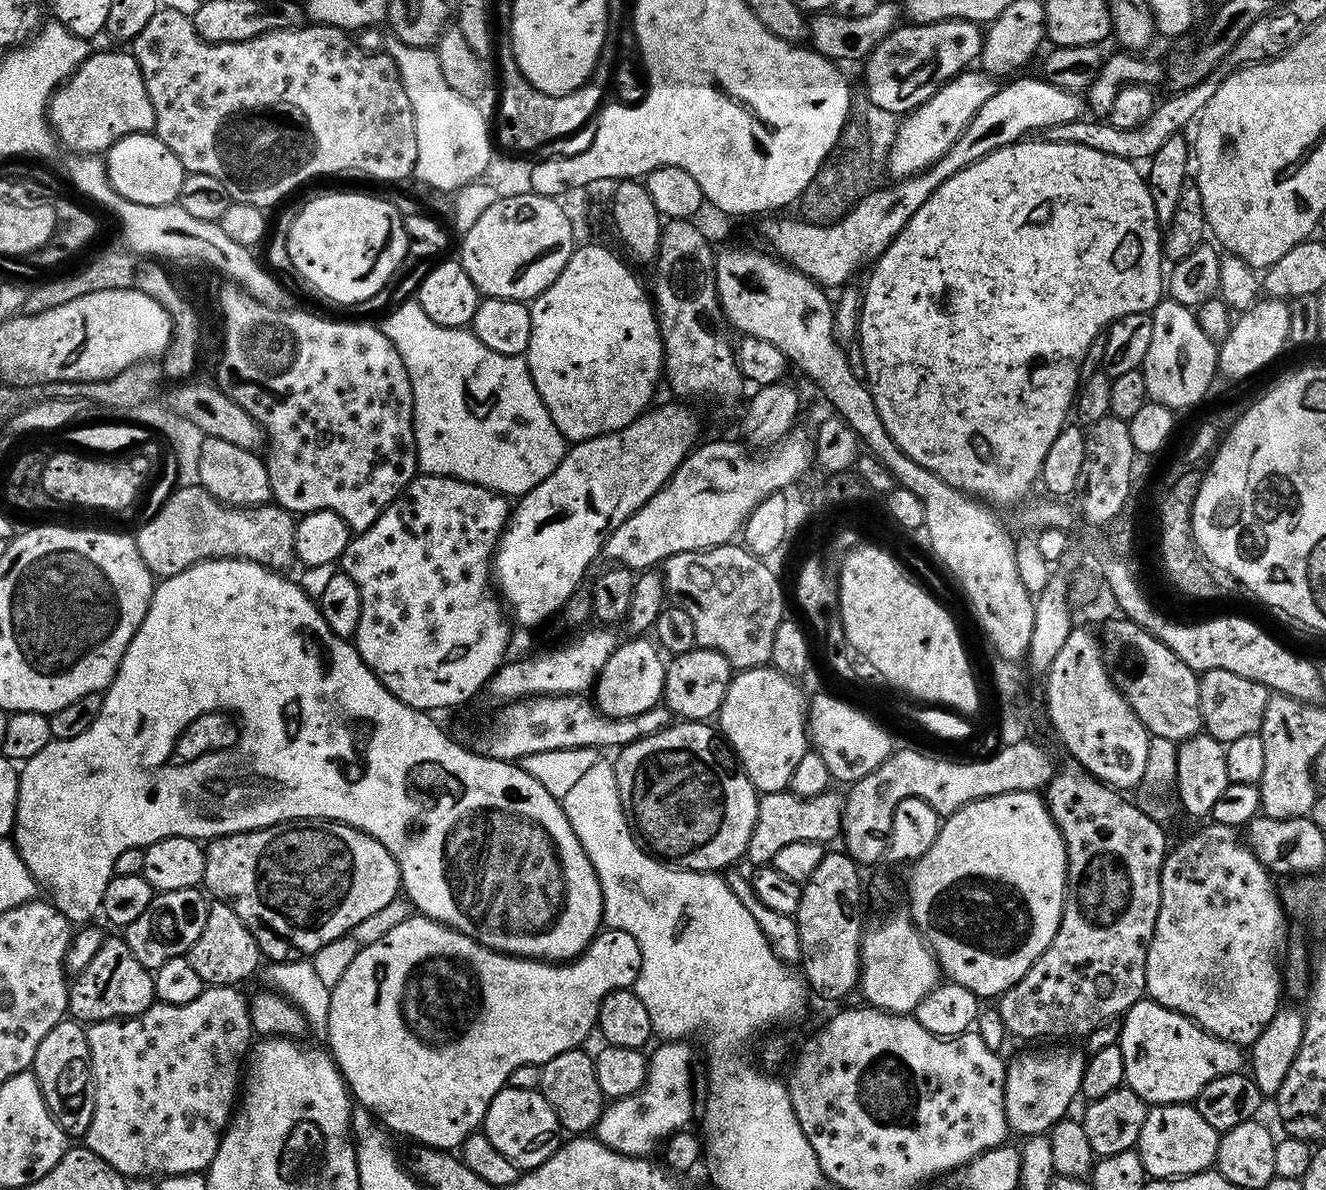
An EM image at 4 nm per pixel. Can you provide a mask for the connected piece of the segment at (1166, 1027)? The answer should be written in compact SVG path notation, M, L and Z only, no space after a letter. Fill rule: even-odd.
M1145 998L1138 1001L1127 1017L1123 1051L1130 1080L1152 1096L1153 1101L1179 1100L1201 1097L1216 1079L1223 1079L1227 1071L1244 1076L1250 1070L1254 1040L1246 1036L1222 1039L1204 1028L1194 1018L1165 1007L1163 1003Z

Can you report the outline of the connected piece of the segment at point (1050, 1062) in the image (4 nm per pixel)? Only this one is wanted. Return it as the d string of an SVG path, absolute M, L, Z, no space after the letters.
M1032 1050L1029 1056L1016 1056L1007 1061L1004 1070L1006 1134L1016 1146L1030 1137L1047 1137L1054 1122L1069 1111L1068 1103L1081 1089L1082 1060L1072 1052L1052 1051L1056 1050Z

